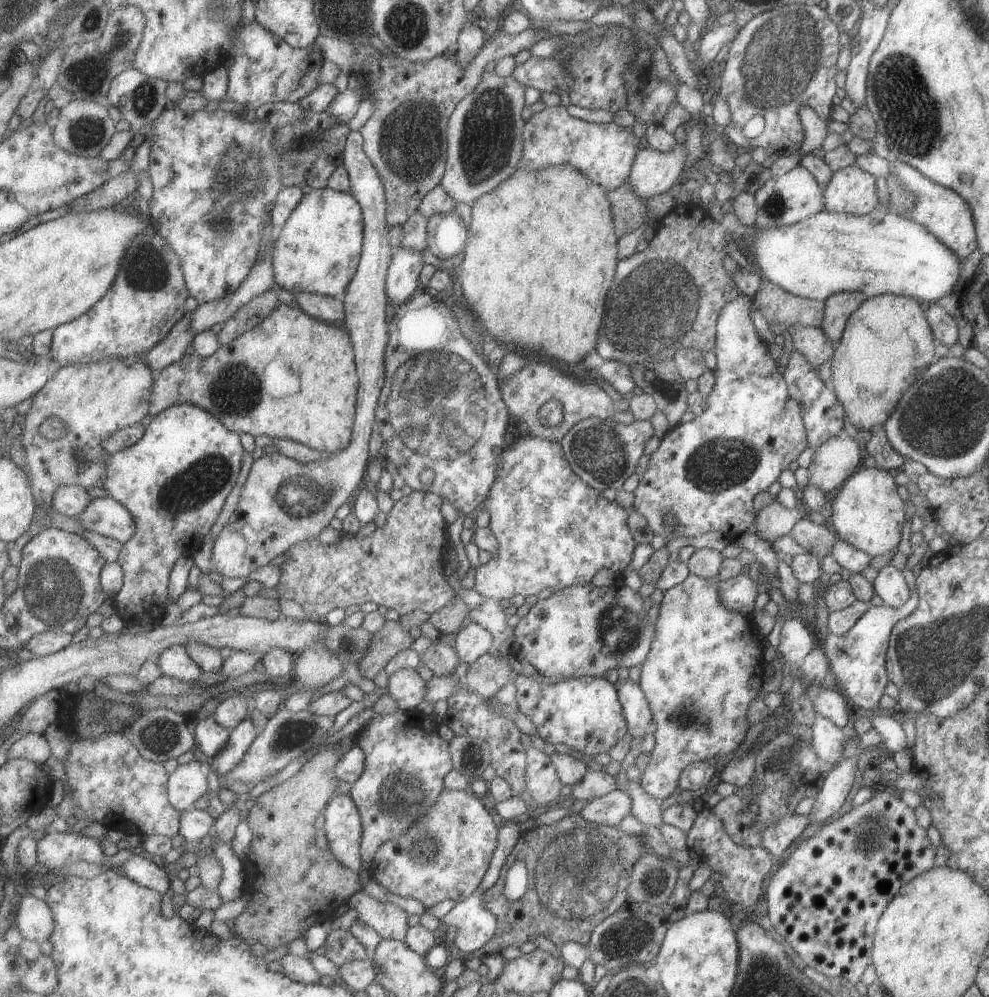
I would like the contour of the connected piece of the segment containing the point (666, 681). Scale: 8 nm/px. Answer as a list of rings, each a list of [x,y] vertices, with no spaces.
[[[688,573],[679,584],[662,594],[654,624],[654,638],[645,660],[640,664],[637,684],[652,714],[650,730],[655,744],[638,783],[649,796],[658,801],[667,798],[675,790],[679,773],[687,764],[729,754],[740,745],[750,726],[745,715],[747,705],[754,698],[759,698],[765,662],[761,650],[749,634],[754,634],[758,639],[761,636],[757,634],[749,617],[732,613],[720,604],[717,594],[719,582],[717,577],[706,579]]]

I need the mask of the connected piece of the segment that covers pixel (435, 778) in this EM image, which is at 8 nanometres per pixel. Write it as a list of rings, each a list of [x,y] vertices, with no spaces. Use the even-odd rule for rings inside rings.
[[[400,708],[390,715],[376,713],[371,723],[359,732],[357,746],[366,750],[366,769],[362,777],[352,784],[348,793],[357,804],[359,814],[363,816],[365,822],[362,838],[362,858],[365,869],[370,870],[381,845],[407,833],[421,817],[427,814],[429,808],[433,808],[437,799],[444,793],[445,777],[455,769],[455,765],[450,742],[441,736],[439,725],[431,714],[425,716],[421,712]]]

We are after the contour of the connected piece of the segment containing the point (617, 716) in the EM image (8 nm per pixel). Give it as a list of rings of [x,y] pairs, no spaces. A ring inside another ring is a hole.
[[[525,675],[517,676],[515,684],[518,688],[517,703],[520,709],[534,720],[539,736],[547,743],[567,744],[571,749],[585,754],[587,759],[592,754],[607,752],[625,734],[623,706],[619,706],[618,692],[615,692],[613,684],[609,684],[604,677],[587,675],[558,681],[556,684],[541,683]]]

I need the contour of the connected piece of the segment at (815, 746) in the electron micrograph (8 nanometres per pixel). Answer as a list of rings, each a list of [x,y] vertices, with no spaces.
[[[815,714],[810,729],[812,749],[823,762],[835,764],[842,758],[841,752],[848,738],[841,728],[835,726],[828,718]]]

